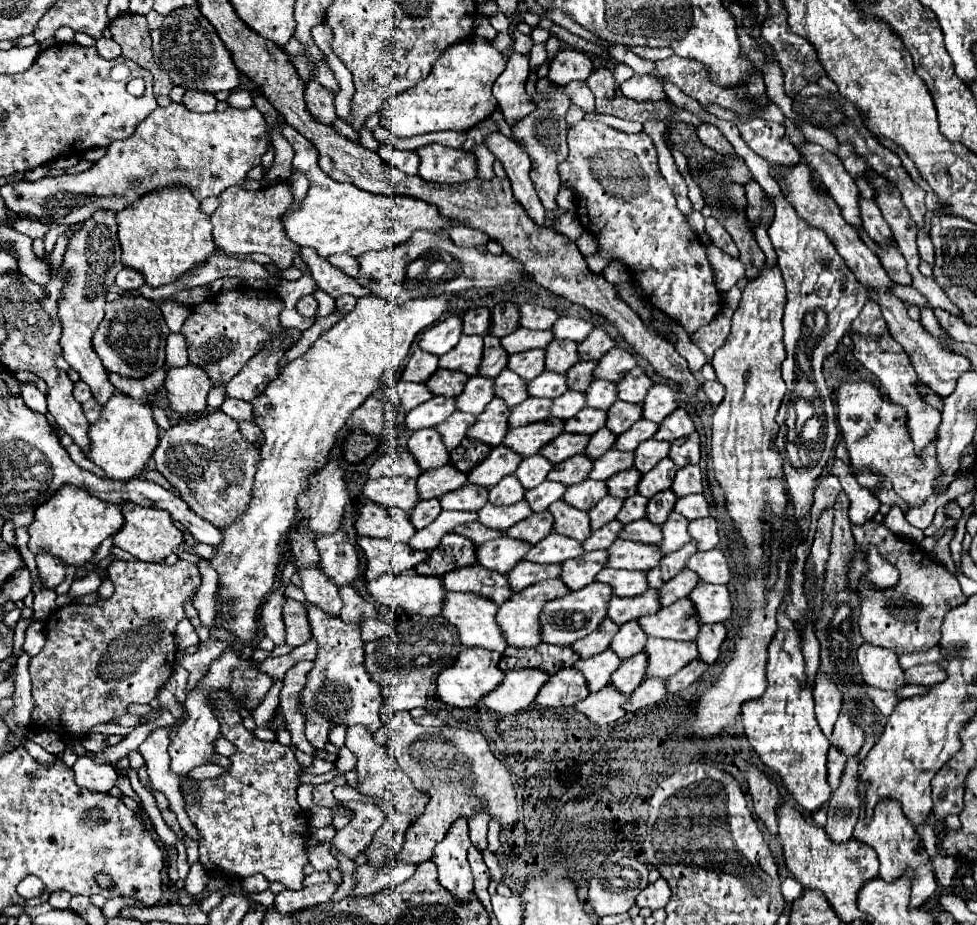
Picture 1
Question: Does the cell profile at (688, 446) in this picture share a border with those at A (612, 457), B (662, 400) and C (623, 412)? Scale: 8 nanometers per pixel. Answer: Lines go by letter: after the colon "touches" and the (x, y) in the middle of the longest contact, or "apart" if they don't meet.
A: apart
B: apart
C: apart

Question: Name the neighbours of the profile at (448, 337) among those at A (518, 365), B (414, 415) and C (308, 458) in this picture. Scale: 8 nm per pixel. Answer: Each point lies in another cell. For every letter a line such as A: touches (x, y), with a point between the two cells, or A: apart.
A: apart
B: apart
C: touches (430, 325)

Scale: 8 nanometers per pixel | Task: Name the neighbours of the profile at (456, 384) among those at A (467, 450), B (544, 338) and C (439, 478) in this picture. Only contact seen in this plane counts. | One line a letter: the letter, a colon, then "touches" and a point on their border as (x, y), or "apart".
A: apart
B: apart
C: apart

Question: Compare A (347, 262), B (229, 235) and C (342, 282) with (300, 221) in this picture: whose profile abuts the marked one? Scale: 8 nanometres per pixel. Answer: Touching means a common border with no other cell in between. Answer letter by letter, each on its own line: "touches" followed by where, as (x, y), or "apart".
A: touches (343, 253)
B: touches (286, 233)
C: touches (318, 253)

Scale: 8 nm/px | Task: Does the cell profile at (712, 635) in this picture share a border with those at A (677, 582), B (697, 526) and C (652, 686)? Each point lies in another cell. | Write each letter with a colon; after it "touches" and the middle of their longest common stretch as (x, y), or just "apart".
A: apart
B: apart
C: apart

